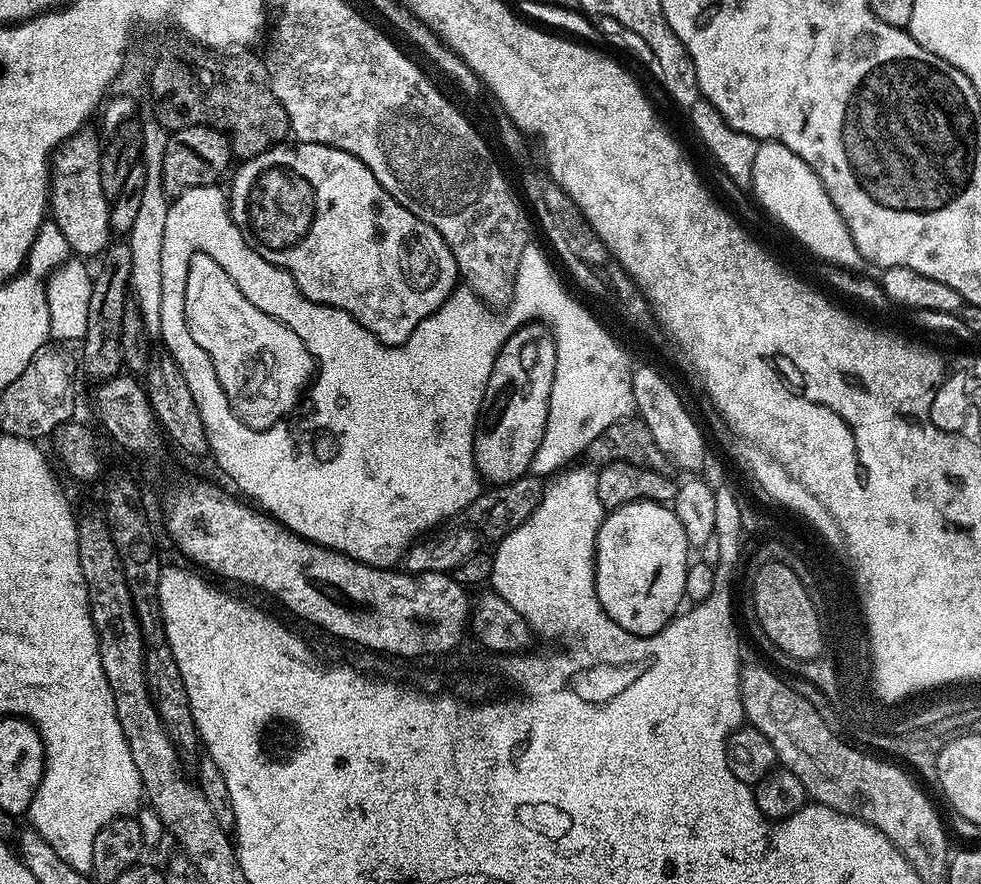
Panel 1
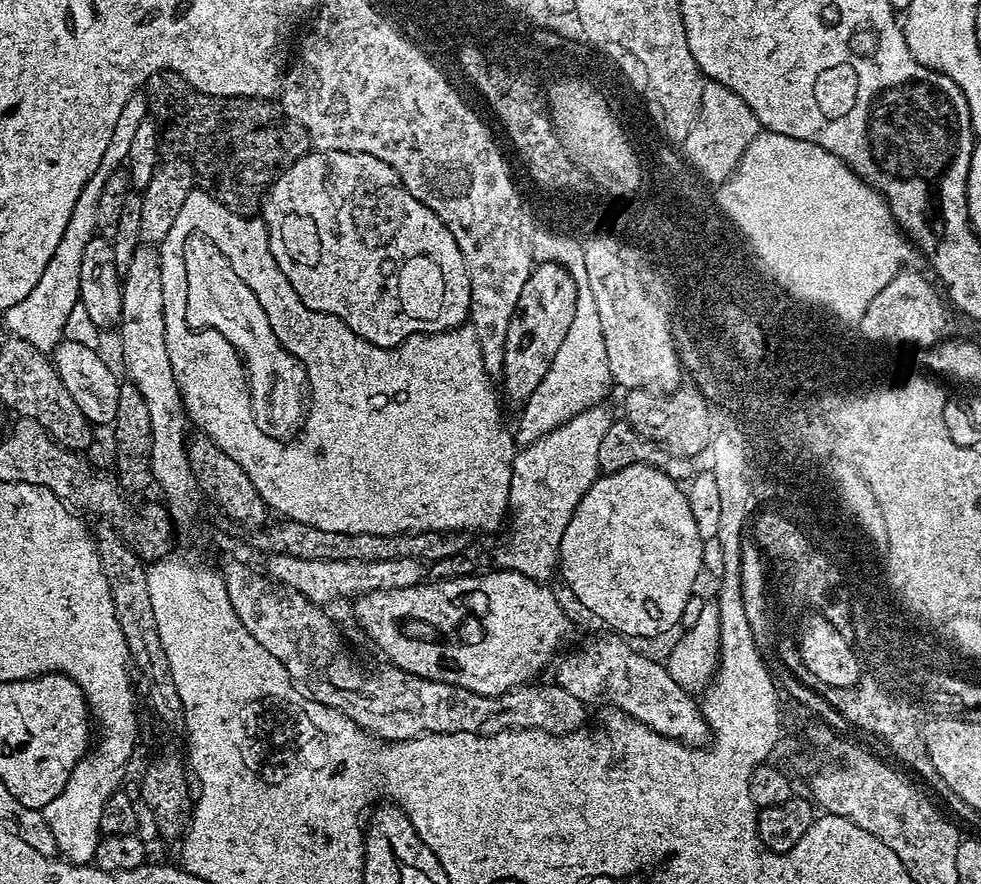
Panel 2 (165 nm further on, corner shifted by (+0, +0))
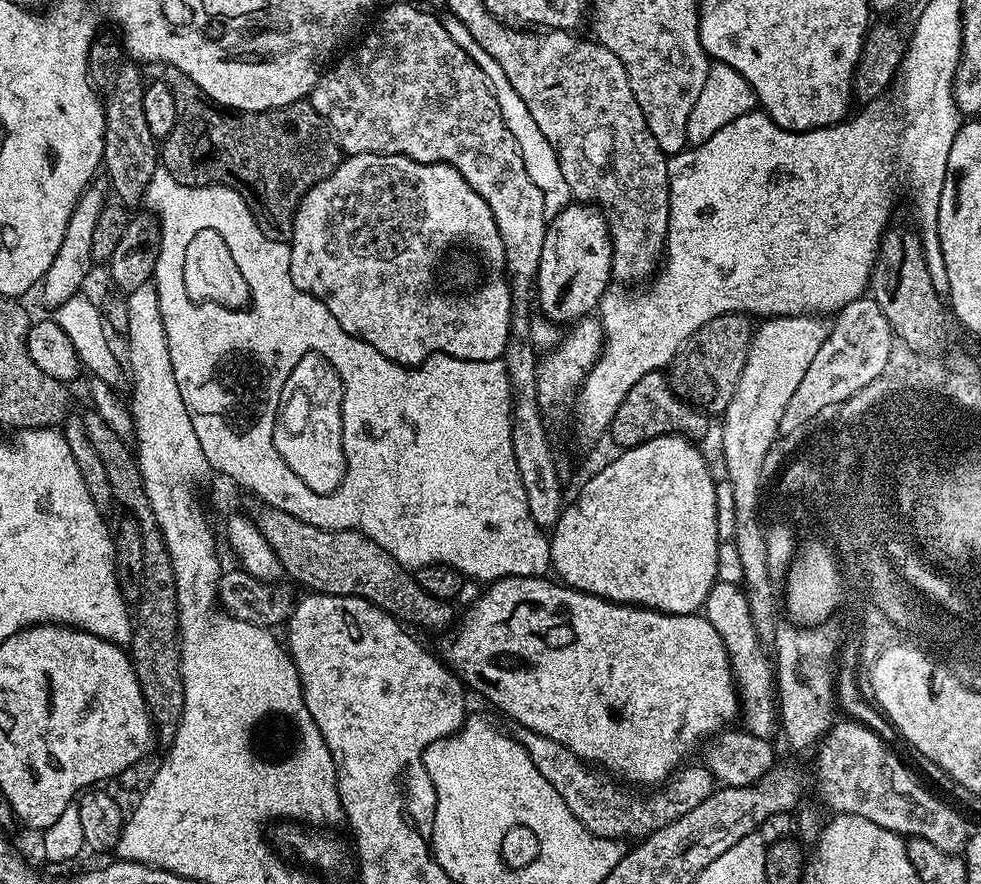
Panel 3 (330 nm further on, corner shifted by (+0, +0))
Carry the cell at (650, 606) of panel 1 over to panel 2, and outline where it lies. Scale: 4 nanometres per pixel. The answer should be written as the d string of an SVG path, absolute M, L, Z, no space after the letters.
M635 464L626 466L626 470L618 470L601 475L590 486L578 502L574 514L570 518L570 526L566 526L566 534L562 536L560 543L559 575L564 575L570 591L576 595L576 600L592 616L597 616L613 633L619 633L625 638L632 636L664 636L676 623L679 622L684 612L689 611L688 599L697 591L696 579L701 578L703 569L703 542L704 539L698 534L698 525L694 522L694 513L690 510L687 491L677 481L668 476L663 467L655 464Z

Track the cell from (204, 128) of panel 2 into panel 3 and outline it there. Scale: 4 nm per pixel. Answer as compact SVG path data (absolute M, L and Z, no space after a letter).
M163 69L162 79L174 94L177 121L162 141L162 166L179 184L201 188L221 184L232 188L254 214L262 234L288 244L292 217L302 198L340 164L340 145L328 124L307 99L281 108L243 112L215 104L182 70Z

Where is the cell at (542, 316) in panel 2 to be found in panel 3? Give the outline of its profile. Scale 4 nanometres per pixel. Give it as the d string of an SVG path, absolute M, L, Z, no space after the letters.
M588 202L568 203L558 215L548 220L548 228L544 231L542 260L538 262L534 281L534 300L535 303L540 303L539 314L550 318L553 325L568 326L583 316L595 313L596 302L599 298L601 301L602 294L609 291L611 272L612 235L608 232L608 221L602 215L601 209Z

